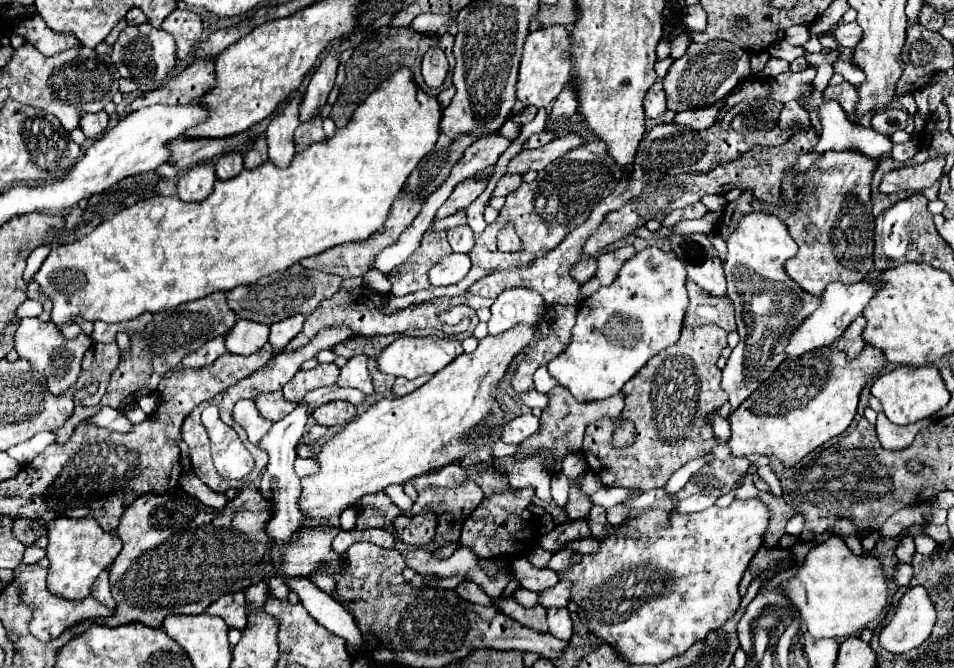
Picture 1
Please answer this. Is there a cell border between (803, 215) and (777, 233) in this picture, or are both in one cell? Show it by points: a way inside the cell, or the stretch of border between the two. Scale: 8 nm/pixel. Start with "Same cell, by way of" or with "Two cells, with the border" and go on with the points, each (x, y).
Two cells, with the border (784, 220), (791, 237), (793, 237), (794, 242), (798, 245), (797, 254), (788, 261), (785, 261), (784, 268), (786, 274), (797, 284)

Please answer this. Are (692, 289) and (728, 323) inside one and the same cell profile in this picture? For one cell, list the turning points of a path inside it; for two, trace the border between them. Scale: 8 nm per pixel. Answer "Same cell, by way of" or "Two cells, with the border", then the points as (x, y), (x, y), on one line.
Same cell, by way of (713, 301), (720, 301)

